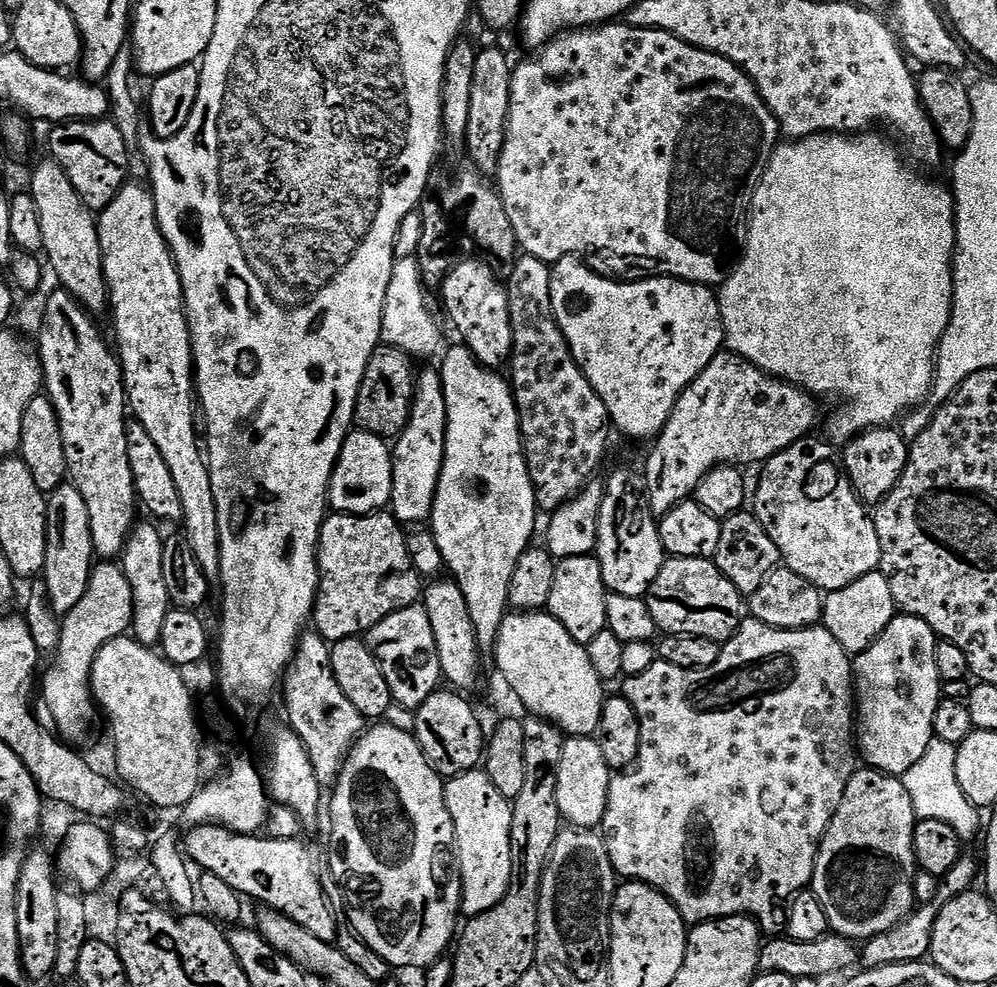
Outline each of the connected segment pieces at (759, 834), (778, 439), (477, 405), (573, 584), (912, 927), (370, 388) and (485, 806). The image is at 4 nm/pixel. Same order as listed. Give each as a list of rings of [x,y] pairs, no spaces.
[[[748,618],[740,627],[740,631],[721,647],[720,657],[714,666],[710,666],[706,670],[682,670],[678,666],[670,666],[665,660],[657,659],[656,663],[650,666],[650,670],[642,670],[642,674],[627,677],[623,684],[622,695],[634,706],[634,710],[638,710],[638,718],[642,726],[642,746],[640,747],[640,759],[635,767],[613,775],[608,795],[608,809],[602,825],[602,835],[610,850],[610,862],[616,867],[617,873],[629,881],[649,884],[650,887],[658,889],[678,909],[685,921],[692,926],[704,924],[707,920],[720,920],[724,916],[751,916],[758,921],[765,933],[772,932],[775,928],[787,929],[788,916],[792,913],[791,903],[811,885],[812,875],[816,869],[816,855],[820,852],[820,841],[824,839],[826,830],[846,794],[848,783],[852,781],[853,774],[858,770],[858,740],[854,735],[854,664],[849,653],[844,651],[844,647],[823,626],[795,630],[771,628],[760,620]]]
[[[731,350],[720,351],[710,366],[706,366],[706,370],[702,370],[702,374],[698,374],[680,395],[664,431],[651,445],[646,483],[653,514],[663,518],[684,500],[693,499],[702,480],[715,468],[744,464],[760,466],[771,456],[794,446],[794,442],[805,439],[816,424],[816,404],[817,397],[803,388],[769,376]]]
[[[457,346],[457,348],[450,349],[448,353],[446,352],[443,353],[443,356],[445,355],[444,368],[442,367],[440,373],[441,379],[444,381],[444,397],[448,406],[448,441],[444,451],[444,469],[440,475],[439,490],[436,492],[430,531],[436,537],[438,550],[442,550],[445,569],[460,585],[462,594],[466,598],[466,606],[470,606],[470,616],[476,627],[476,636],[480,639],[481,645],[488,646],[490,644],[492,646],[497,643],[504,617],[509,615],[510,612],[508,595],[514,578],[514,570],[518,566],[518,558],[522,558],[524,551],[533,543],[532,535],[536,532],[536,516],[538,517],[536,491],[532,485],[528,459],[524,456],[524,435],[520,432],[520,410],[516,406],[516,393],[513,391],[511,383],[505,377],[503,380],[499,371],[484,367],[478,357],[468,348]]]
[[[595,555],[566,558],[556,565],[554,587],[546,611],[558,622],[562,622],[562,626],[566,626],[566,634],[570,634],[574,642],[587,646],[608,627],[606,606],[609,595],[602,578],[602,566]]]
[[[968,854],[961,855],[958,862],[940,880],[940,889],[930,902],[919,905],[898,926],[886,930],[882,934],[872,936],[862,948],[862,964],[865,969],[881,968],[891,964],[918,964],[931,953],[934,938],[934,922],[938,922],[938,914],[946,902],[958,898],[963,892],[973,891],[974,883],[978,880],[978,860]]]
[[[387,346],[377,348],[366,366],[366,374],[362,378],[362,386],[356,403],[356,424],[363,431],[385,438],[396,438],[403,432],[404,427],[408,425],[408,420],[412,417],[412,404],[418,387],[418,368],[412,364],[415,364],[413,357],[406,355],[402,350]]]
[[[473,770],[471,772],[461,772],[453,775],[453,780],[449,779],[444,786],[444,797],[448,802],[448,809],[452,814],[452,821],[456,826],[456,850],[458,853],[458,863],[460,865],[460,873],[462,874],[462,882],[464,883],[464,898],[462,901],[462,912],[465,917],[471,918],[482,914],[486,910],[490,910],[494,906],[498,906],[498,902],[502,902],[502,898],[508,893],[508,889],[512,887],[512,878],[514,875],[514,857],[512,855],[512,804],[498,790],[498,786],[488,777],[487,771]]]

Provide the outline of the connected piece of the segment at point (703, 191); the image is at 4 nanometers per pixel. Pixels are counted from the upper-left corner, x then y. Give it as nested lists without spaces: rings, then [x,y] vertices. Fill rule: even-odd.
[[[609,22],[569,30],[555,40],[549,40],[533,56],[536,56],[533,60],[517,63],[512,70],[510,118],[500,168],[495,175],[521,253],[538,258],[549,266],[567,256],[597,256],[600,260],[616,260],[616,268],[620,272],[637,268],[640,274],[674,276],[678,280],[689,280],[691,284],[723,286],[744,257],[744,249],[748,246],[752,199],[770,162],[772,151],[782,136],[780,123],[760,97],[760,91],[752,79],[724,56],[707,52],[705,48],[695,48],[693,44],[687,44],[682,38],[663,32],[660,28],[634,28],[627,22]]]

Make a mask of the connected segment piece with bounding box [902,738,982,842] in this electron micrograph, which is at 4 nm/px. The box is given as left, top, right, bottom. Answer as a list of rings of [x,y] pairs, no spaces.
[[[932,739],[930,746],[926,746],[926,754],[910,766],[910,770],[902,777],[906,794],[910,794],[912,808],[916,811],[920,820],[937,820],[954,826],[961,841],[968,842],[981,835],[981,813],[976,805],[971,804],[962,794],[962,786],[958,786],[958,774],[956,773],[956,750],[957,745],[950,742]]]

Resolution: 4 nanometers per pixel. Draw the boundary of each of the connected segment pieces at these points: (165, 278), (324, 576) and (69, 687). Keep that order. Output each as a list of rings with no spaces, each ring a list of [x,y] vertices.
[[[135,182],[125,184],[124,188],[114,198],[114,202],[110,202],[110,206],[106,206],[104,211],[99,213],[98,223],[100,226],[100,245],[104,251],[104,277],[108,279],[108,294],[110,297],[111,311],[116,311],[116,340],[120,343],[118,347],[118,359],[120,368],[124,372],[124,391],[131,415],[134,417],[135,423],[141,424],[146,430],[146,434],[150,434],[150,438],[154,438],[154,446],[158,446],[158,454],[162,454],[162,458],[166,458],[166,466],[170,466],[170,474],[174,474],[174,486],[178,486],[178,494],[184,503],[184,518],[182,521],[183,531],[186,538],[190,542],[190,546],[194,550],[194,554],[198,558],[198,562],[206,570],[216,570],[220,566],[220,511],[216,505],[214,498],[214,486],[210,478],[210,470],[208,469],[208,457],[205,449],[202,447],[202,432],[196,429],[196,416],[198,420],[198,393],[196,390],[196,381],[194,379],[194,361],[192,358],[192,335],[188,329],[188,311],[184,309],[184,287],[180,281],[180,272],[176,269],[176,260],[172,256],[171,250],[168,248],[166,238],[160,229],[160,223],[156,217],[156,200],[152,197],[151,191],[147,187],[144,188]]]
[[[387,511],[371,516],[332,514],[325,519],[320,531],[320,590],[316,596],[314,628],[325,640],[335,642],[351,636],[360,638],[372,631],[382,618],[417,603],[422,596],[422,577],[412,564],[408,549],[409,537],[399,520]]]
[[[104,562],[104,564],[95,569],[92,573],[92,577],[90,578],[90,586],[86,586],[86,594],[82,594],[82,602],[78,602],[78,606],[74,606],[74,610],[70,610],[66,615],[63,617],[61,623],[61,644],[58,651],[58,655],[55,657],[56,665],[53,666],[52,669],[49,670],[48,673],[43,673],[42,676],[42,688],[44,684],[44,694],[46,696],[47,702],[50,704],[51,710],[54,712],[54,716],[56,719],[60,720],[60,728],[58,727],[59,733],[63,736],[63,739],[67,741],[67,743],[73,746],[80,746],[80,743],[83,742],[84,739],[88,736],[88,731],[91,730],[92,724],[88,720],[92,720],[96,716],[98,716],[98,708],[97,705],[94,703],[94,693],[92,691],[92,667],[94,666],[94,662],[98,658],[98,654],[102,650],[102,646],[106,646],[106,642],[110,642],[111,640],[117,640],[118,637],[125,635],[132,627],[132,615],[134,614],[134,594],[130,588],[130,582],[126,574],[124,573],[123,567],[119,563],[116,562]]]

